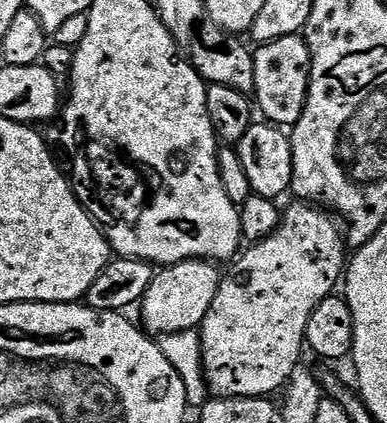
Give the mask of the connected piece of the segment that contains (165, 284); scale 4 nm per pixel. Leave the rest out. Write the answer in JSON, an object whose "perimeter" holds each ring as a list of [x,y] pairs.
{"perimeter":[[[189,258],[187,262],[178,262],[174,266],[161,267],[142,297],[141,325],[154,336],[198,330],[204,316],[208,316],[208,308],[212,308],[212,300],[216,300],[222,276],[223,271],[213,261],[197,258]]]}

